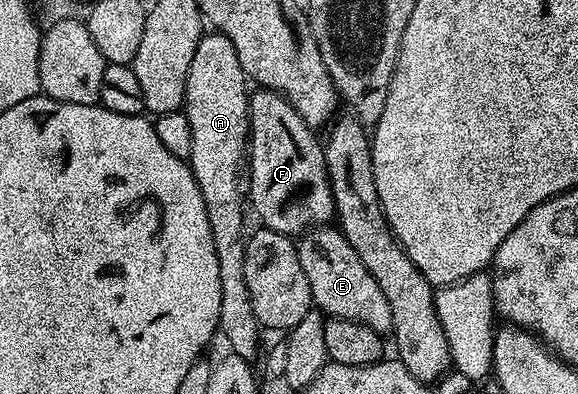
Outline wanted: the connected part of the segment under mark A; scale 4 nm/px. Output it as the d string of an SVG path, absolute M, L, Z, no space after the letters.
M219 30L209 31L200 37L198 50L194 50L194 62L190 62L190 74L186 78L186 94L182 110L194 134L194 150L190 167L202 190L202 202L206 202L206 218L210 218L210 230L214 234L214 250L218 254L218 274L222 282L222 310L218 332L221 337L224 335L225 342L232 347L229 348L231 355L252 362L260 352L262 326L254 314L254 306L250 302L250 289L246 287L244 277L246 192L242 187L242 176L240 180L240 171L243 168L245 171L246 153L250 148L250 84L238 62L234 42L230 42L230 38L226 38Z

